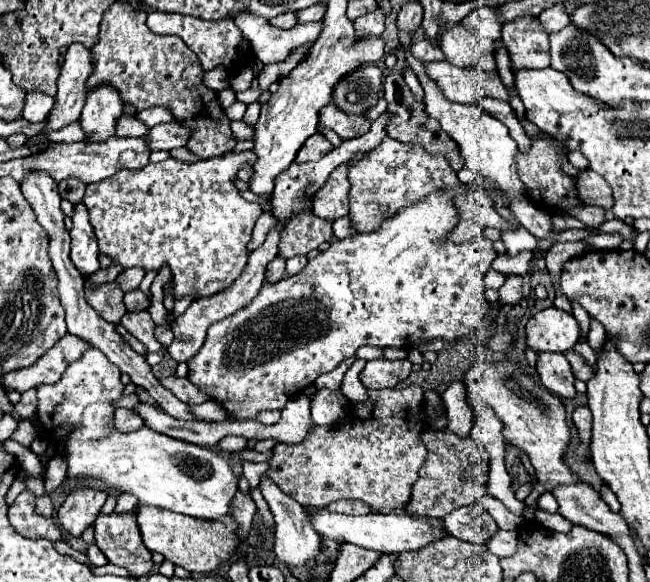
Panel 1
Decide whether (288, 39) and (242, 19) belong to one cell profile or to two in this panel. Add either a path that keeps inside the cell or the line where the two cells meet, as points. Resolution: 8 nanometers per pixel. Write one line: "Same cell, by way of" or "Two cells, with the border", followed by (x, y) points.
Same cell, by way of (281, 43), (261, 37)

